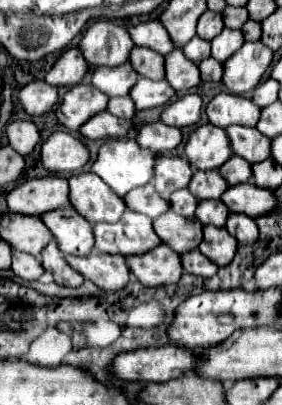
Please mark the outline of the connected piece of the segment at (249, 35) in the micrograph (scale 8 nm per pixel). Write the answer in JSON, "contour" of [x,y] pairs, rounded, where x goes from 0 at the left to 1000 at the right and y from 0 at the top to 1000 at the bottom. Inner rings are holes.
{"contour":[[[872,52],[865,67],[858,67],[858,81],[865,81],[865,101],[915,101],[915,86],[922,86],[922,57]]]}

